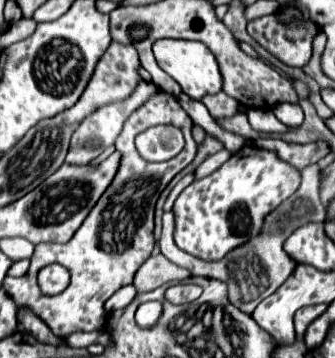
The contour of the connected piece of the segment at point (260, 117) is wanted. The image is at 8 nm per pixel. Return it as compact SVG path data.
M248 108L246 114L252 128L259 130L259 132L289 132L291 130L291 128L283 126L271 110Z

